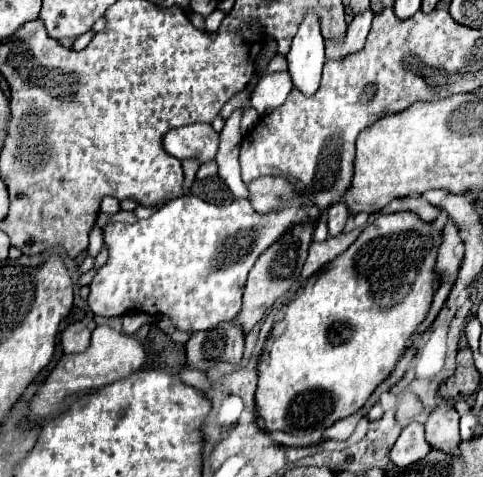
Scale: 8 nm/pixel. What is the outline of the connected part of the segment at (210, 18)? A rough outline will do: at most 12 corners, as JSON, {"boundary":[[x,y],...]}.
{"boundary":[[216,9],[205,17],[205,31],[213,33],[221,21],[223,12]]}

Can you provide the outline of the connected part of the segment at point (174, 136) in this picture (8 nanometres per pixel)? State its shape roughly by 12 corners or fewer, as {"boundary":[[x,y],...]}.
{"boundary":[[185,125],[163,137],[165,151],[201,165],[215,159],[211,125]]}

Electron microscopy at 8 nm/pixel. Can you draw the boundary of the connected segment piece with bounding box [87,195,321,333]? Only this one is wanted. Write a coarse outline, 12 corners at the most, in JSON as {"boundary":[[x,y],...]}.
{"boundary":[[167,201],[105,227],[95,315],[233,321],[247,275],[313,201]]}

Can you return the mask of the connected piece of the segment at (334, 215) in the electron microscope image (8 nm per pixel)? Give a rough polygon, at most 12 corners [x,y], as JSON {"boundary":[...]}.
{"boundary":[[343,203],[327,209],[329,235],[335,237],[343,231],[347,207]]}

